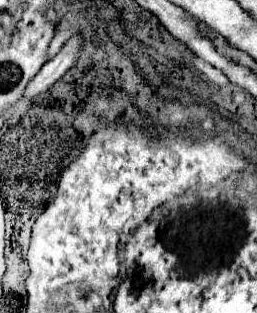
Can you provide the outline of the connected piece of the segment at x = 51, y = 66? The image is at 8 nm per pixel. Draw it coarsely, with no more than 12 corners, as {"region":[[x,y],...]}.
{"region":[[80,38],[62,50],[40,68],[22,100],[46,92],[74,64]]}

